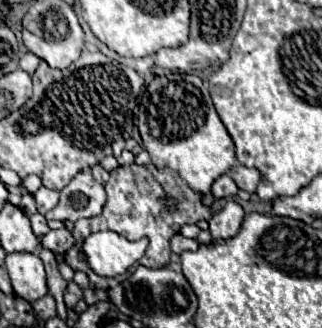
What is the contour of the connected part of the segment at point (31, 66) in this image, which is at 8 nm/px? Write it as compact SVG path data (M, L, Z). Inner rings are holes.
M24 53L24 55L20 57L20 69L24 69L24 71L30 73L30 75L38 69L38 63L40 63L40 59L38 59L36 55L32 55L32 53Z

